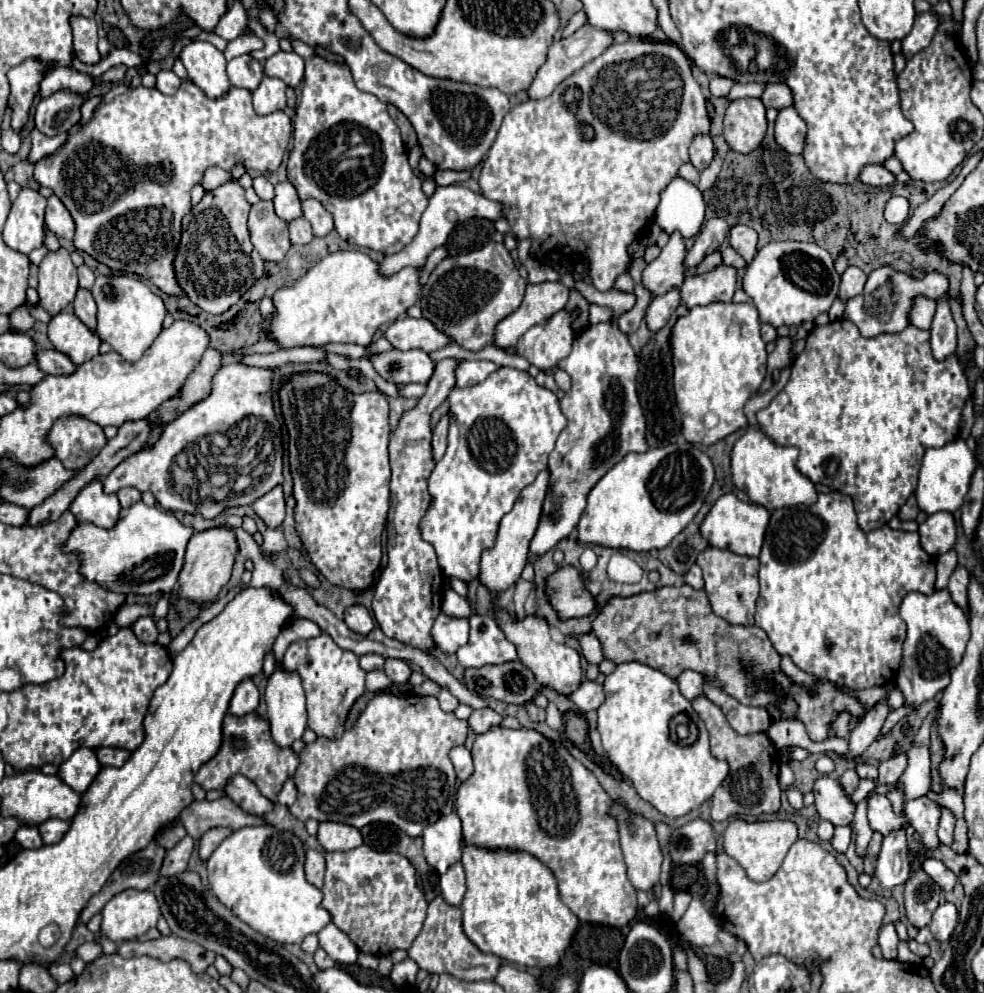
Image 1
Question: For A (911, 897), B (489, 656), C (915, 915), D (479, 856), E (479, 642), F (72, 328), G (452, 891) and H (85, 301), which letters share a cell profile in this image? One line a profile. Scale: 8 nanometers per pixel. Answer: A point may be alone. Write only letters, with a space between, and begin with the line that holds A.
A C
B E
D
F
G
H

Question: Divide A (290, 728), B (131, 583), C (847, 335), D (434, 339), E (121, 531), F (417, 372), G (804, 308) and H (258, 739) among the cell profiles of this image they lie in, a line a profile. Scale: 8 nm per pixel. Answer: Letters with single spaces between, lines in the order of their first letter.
A
B E
C
D
F
G
H

